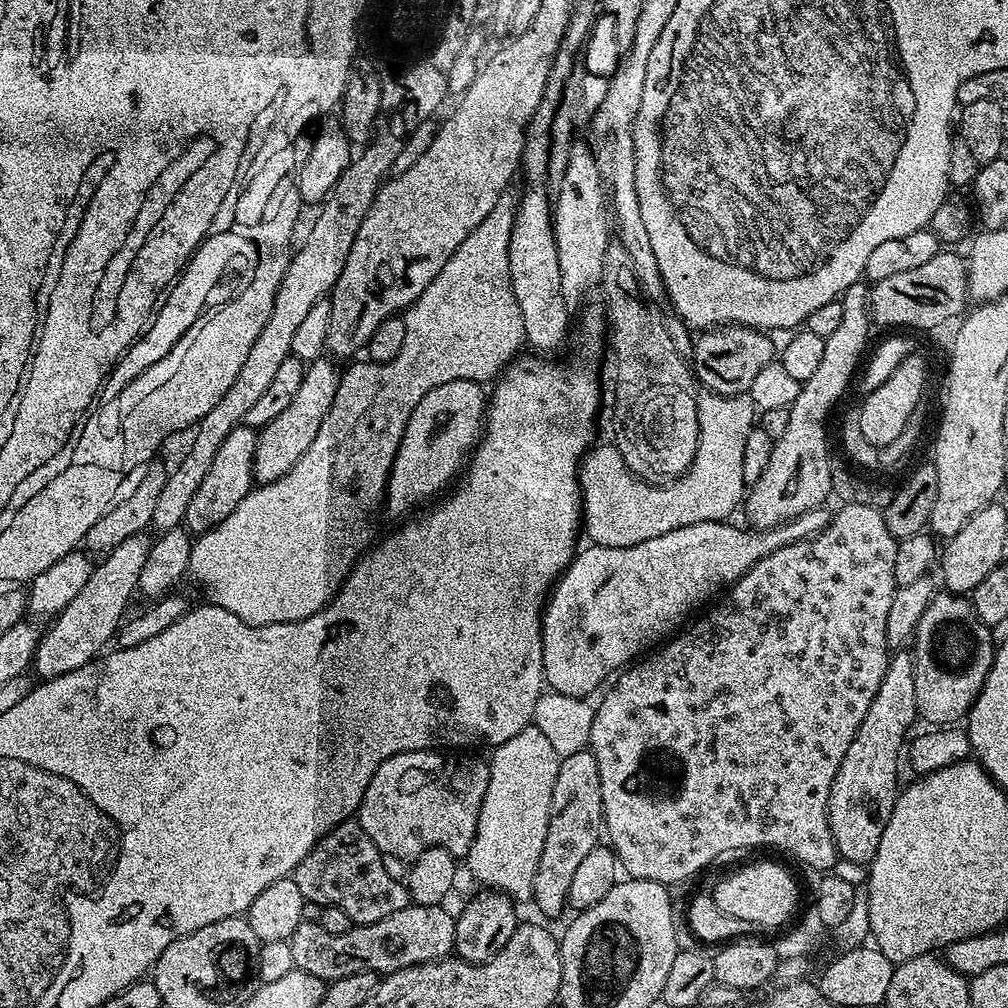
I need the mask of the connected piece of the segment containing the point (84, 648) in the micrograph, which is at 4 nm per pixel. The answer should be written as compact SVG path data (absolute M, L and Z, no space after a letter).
M142 531L126 538L126 542L118 542L118 546L101 559L104 561L93 567L90 578L86 578L86 586L82 586L82 591L71 600L70 606L56 615L48 629L43 629L36 657L31 663L41 681L53 680L62 674L70 674L70 670L86 666L113 643L117 629L125 619L124 611L140 586L142 565L146 562L146 554L150 554L153 542L153 537L148 535L147 531Z

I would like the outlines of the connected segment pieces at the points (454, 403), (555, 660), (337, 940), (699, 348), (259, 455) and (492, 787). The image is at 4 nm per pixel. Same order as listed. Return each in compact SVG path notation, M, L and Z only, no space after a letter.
M473 380L446 382L442 386L434 386L434 390L427 392L422 398L422 402L418 402L418 406L414 406L414 410L406 422L406 430L400 439L396 457L392 459L392 468L388 471L386 508L388 504L390 515L400 516L399 518L407 517L413 511L411 508L415 504L423 505L425 503L423 500L427 496L435 497L437 494L443 493L457 479L458 473L465 467L472 449L476 447L477 439L482 431L482 417L486 411L486 392L483 392L484 390Z
M823 507L811 508L796 520L779 524L777 528L749 530L747 527L735 528L732 522L715 520L682 526L678 530L670 530L670 534L638 542L629 548L604 548L600 544L581 547L556 581L544 605L540 633L544 643L544 678L547 687L562 694L591 697L591 692L604 679L607 681L613 674L631 665L637 657L654 646L651 644L671 637L703 600L711 601L711 596L719 588L727 589L742 579L758 561L766 558L766 554L793 544L795 540L806 540L823 530L830 519L829 513L824 511Z
M410 902L402 910L394 910L394 914L387 918L373 924L355 925L346 930L346 934L330 934L322 930L320 924L301 920L298 930L294 930L287 940L294 954L294 969L331 982L350 974L387 974L409 968L412 964L451 957L456 946L456 916L446 909L444 904L422 906Z
M718 324L715 328L705 328L695 337L691 345L691 359L704 368L696 368L695 379L704 383L703 387L710 392L723 396L738 396L747 393L755 376L762 371L762 366L773 363L774 348L767 331L759 328L747 328L744 324Z
M321 358L311 361L304 369L302 386L298 386L290 406L274 418L264 428L256 433L256 449L254 450L254 470L252 471L253 481L257 485L272 484L278 478L285 476L310 450L310 442L314 442L318 434L318 426L322 426L322 418L330 412L330 406L334 404L334 394L338 394L340 385L341 369L336 369L337 361L332 358Z
M534 726L522 729L514 738L495 745L487 761L489 786L482 798L476 836L466 855L468 868L488 890L502 892L513 901L532 900L534 874L546 842L554 778L562 757L550 746L542 730Z

